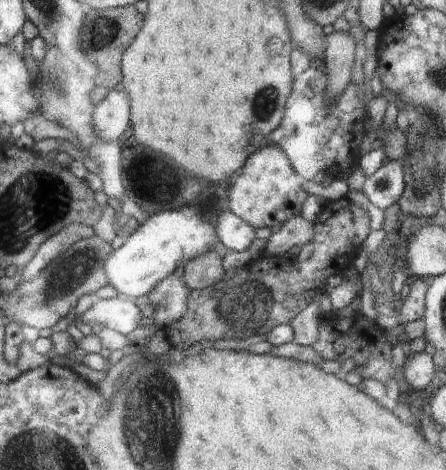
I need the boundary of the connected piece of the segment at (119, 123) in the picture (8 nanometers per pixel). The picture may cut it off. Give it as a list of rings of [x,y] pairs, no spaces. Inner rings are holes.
[[[112,90],[102,102],[97,104],[96,122],[98,128],[106,132],[108,138],[120,140],[130,124],[130,96],[124,90]]]

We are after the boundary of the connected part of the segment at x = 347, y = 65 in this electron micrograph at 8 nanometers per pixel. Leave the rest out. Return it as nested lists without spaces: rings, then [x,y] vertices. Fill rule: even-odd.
[[[330,31],[325,41],[328,92],[336,98],[350,83],[356,42],[350,32]]]

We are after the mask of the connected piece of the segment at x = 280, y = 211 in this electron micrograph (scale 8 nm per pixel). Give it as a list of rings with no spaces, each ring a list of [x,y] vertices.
[[[270,144],[254,152],[252,160],[248,162],[248,168],[244,168],[244,174],[240,176],[232,190],[230,209],[246,220],[252,228],[266,226],[274,230],[280,224],[286,223],[290,216],[294,216],[296,210],[306,202],[306,198],[308,192],[304,190],[295,168],[292,168],[287,153],[276,144]]]

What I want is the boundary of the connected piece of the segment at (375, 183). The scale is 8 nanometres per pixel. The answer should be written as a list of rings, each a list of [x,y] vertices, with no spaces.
[[[385,160],[383,165],[362,184],[366,198],[378,206],[387,209],[400,200],[404,192],[405,180],[401,161]]]

